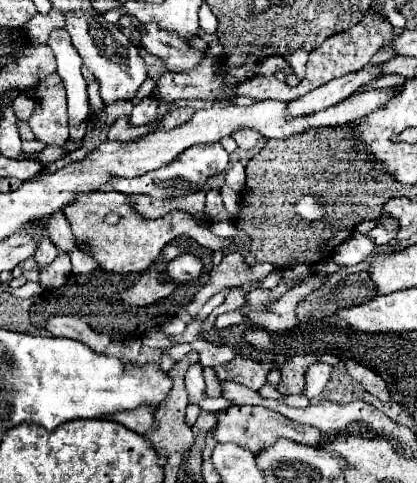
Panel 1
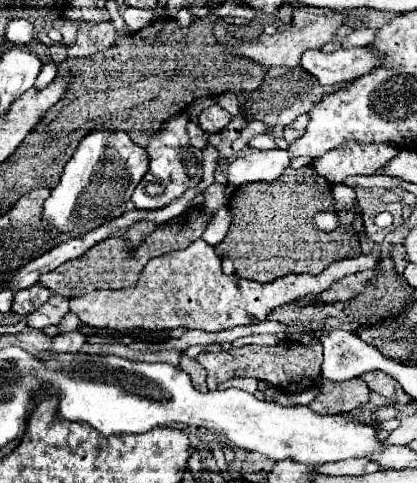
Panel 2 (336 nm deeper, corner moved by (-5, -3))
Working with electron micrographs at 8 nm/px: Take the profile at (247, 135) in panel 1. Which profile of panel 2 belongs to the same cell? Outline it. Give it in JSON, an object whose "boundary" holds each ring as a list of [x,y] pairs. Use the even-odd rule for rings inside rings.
{"boundary":[[[213,104],[209,108],[205,108],[199,116],[197,116],[197,124],[203,128],[203,130],[209,130],[209,132],[221,132],[227,124],[231,122],[231,114],[227,110],[223,110],[219,104]]]}

